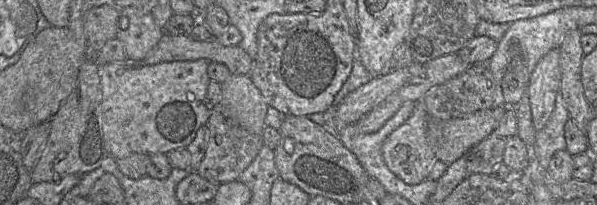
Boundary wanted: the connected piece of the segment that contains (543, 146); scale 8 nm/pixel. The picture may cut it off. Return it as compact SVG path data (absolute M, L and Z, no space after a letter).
M559 90L556 95L555 108L545 127L536 133L533 145L535 156L545 170L547 170L553 154L566 149L564 128L569 118L568 110Z

